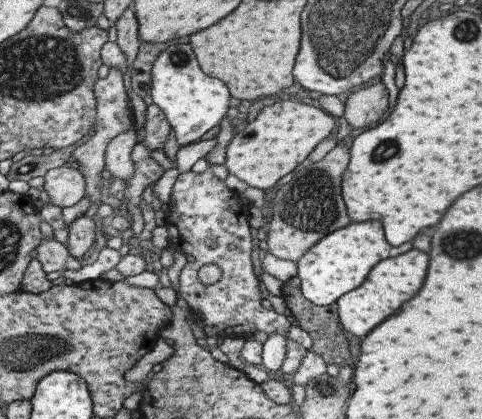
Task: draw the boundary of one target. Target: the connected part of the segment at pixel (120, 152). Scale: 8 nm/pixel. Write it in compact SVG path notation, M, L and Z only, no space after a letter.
M129 128L119 132L106 147L104 160L106 167L114 177L126 180L135 171L134 161L131 161L131 152L138 145L137 130Z

